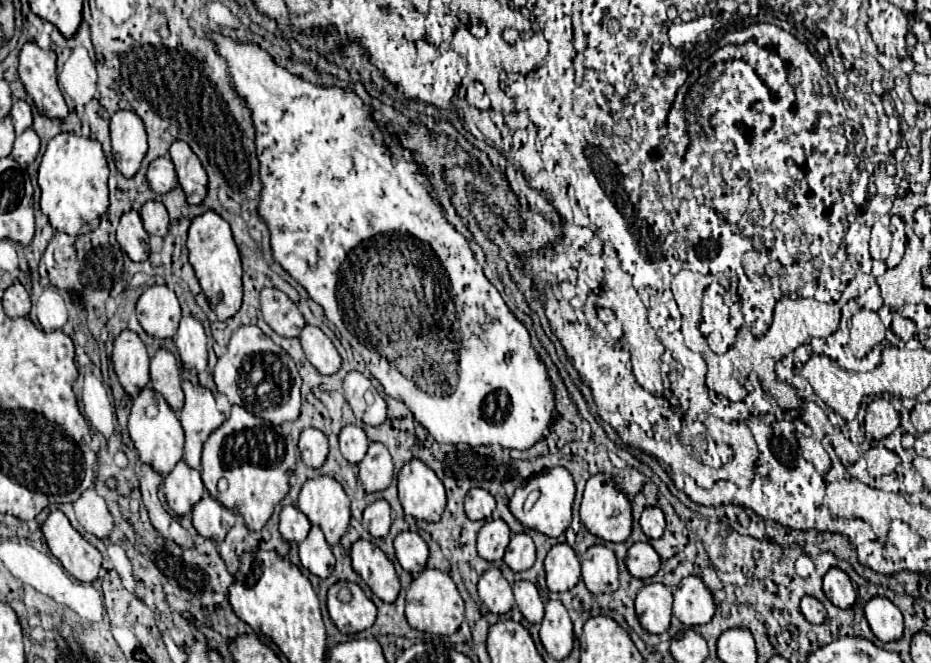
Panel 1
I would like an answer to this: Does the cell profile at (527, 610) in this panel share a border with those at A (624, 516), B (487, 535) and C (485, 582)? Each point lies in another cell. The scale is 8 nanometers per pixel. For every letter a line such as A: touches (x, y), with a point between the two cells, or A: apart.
A: apart
B: apart
C: touches (513, 596)

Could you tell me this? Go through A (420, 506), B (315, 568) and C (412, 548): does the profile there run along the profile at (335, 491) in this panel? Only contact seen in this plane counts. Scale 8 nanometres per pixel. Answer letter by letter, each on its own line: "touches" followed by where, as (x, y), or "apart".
A: apart
B: touches (323, 534)
C: apart

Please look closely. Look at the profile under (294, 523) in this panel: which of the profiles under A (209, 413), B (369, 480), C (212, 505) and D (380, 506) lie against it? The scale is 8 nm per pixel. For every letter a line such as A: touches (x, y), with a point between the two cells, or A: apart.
A: apart
B: apart
C: apart
D: apart

